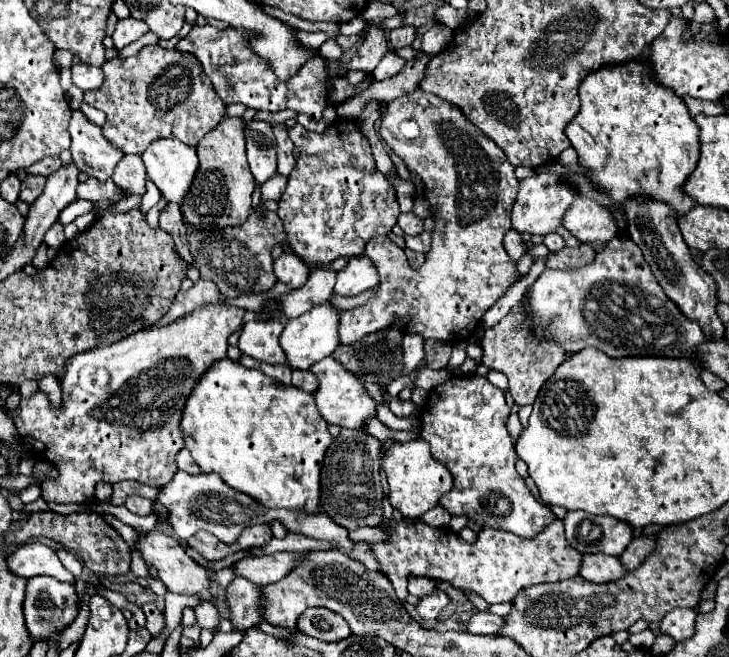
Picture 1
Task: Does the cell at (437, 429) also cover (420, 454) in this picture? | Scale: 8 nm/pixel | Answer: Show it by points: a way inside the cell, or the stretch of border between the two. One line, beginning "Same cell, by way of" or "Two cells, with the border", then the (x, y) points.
Two cells, with the border (420, 437), (430, 444), (432, 457), (438, 463), (442, 463), (452, 474), (453, 487), (445, 495), (442, 495), (439, 504)

